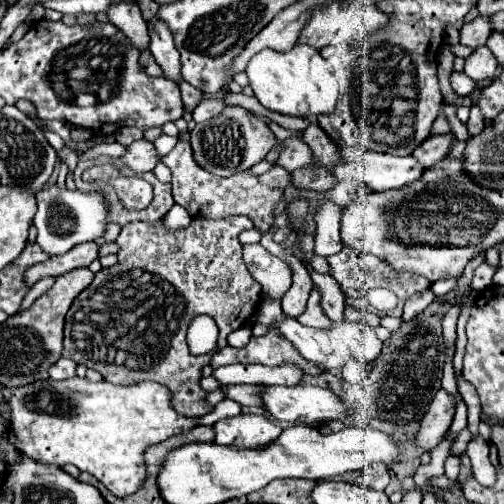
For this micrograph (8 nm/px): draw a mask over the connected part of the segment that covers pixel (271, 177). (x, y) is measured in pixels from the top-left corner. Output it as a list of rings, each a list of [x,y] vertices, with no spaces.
[[[178,142],[170,154],[162,158],[162,162],[170,168],[172,172],[172,196],[174,202],[184,206],[192,218],[206,216],[206,218],[226,218],[226,216],[236,216],[236,214],[246,214],[254,220],[256,228],[262,230],[262,234],[268,232],[272,226],[272,208],[274,204],[282,198],[284,188],[292,184],[292,174],[282,168],[280,164],[274,164],[266,174],[254,176],[250,172],[240,172],[230,178],[220,178],[214,176],[206,170],[202,170],[194,158],[192,158],[192,148],[188,142]]]

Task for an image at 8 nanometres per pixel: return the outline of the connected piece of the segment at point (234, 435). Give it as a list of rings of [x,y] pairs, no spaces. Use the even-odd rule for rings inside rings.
[[[238,414],[232,418],[222,418],[212,424],[214,428],[214,442],[230,444],[236,448],[260,448],[268,444],[282,432],[282,428],[270,422],[266,416],[260,414]]]

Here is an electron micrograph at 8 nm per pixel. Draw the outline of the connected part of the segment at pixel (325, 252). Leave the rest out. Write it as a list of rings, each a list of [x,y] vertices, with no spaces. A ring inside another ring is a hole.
[[[326,202],[318,208],[318,216],[314,218],[318,224],[314,252],[318,256],[330,256],[342,250],[344,244],[340,240],[340,212],[340,206],[332,202]]]

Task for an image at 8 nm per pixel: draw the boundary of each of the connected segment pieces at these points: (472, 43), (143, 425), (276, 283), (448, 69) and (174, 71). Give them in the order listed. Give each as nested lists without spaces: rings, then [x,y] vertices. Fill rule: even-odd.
[[[476,16],[472,22],[464,24],[460,30],[460,44],[466,44],[470,48],[478,48],[486,44],[486,38],[492,32],[490,16]]]
[[[78,376],[64,382],[42,380],[14,388],[8,406],[12,440],[22,442],[22,452],[58,466],[74,464],[94,474],[120,498],[134,494],[146,476],[144,448],[196,426],[194,420],[172,410],[168,388],[152,380],[130,386],[108,380],[90,382]]]
[[[244,244],[244,264],[250,270],[250,274],[262,284],[262,290],[268,300],[280,298],[292,284],[290,276],[292,272],[286,268],[286,264],[272,256],[264,246],[260,244]]]
[[[442,46],[442,50],[438,52],[438,80],[440,80],[440,88],[444,94],[444,100],[450,100],[452,104],[457,106],[463,105],[471,107],[473,104],[470,98],[459,97],[450,88],[450,74],[454,72],[454,54],[450,50],[450,46]]]
[[[154,18],[152,26],[148,28],[150,32],[150,50],[160,64],[164,76],[172,82],[182,82],[182,62],[180,62],[180,52],[174,46],[174,40],[170,36],[170,30],[166,24],[162,24],[158,18]]]

